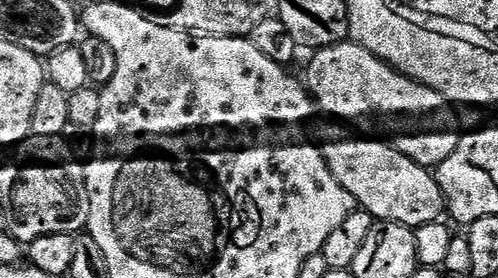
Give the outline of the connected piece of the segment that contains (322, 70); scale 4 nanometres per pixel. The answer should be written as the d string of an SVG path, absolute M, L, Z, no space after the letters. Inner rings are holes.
M351 39L340 45L325 45L315 52L308 65L306 85L317 106L325 109L330 116L345 117L348 121L360 121L363 117L368 121L377 121L389 133L387 136L398 152L425 167L440 165L458 147L462 133L458 128L457 114L438 91L426 87L421 81L412 80L405 73L399 73Z

